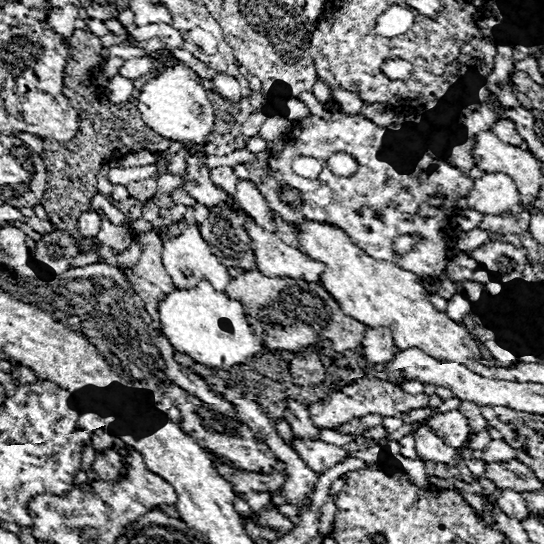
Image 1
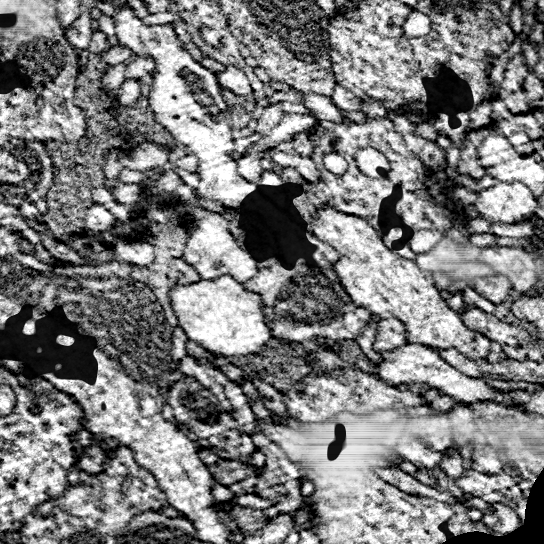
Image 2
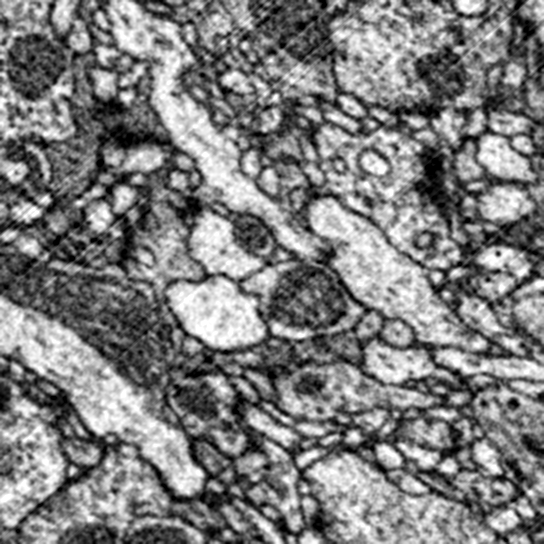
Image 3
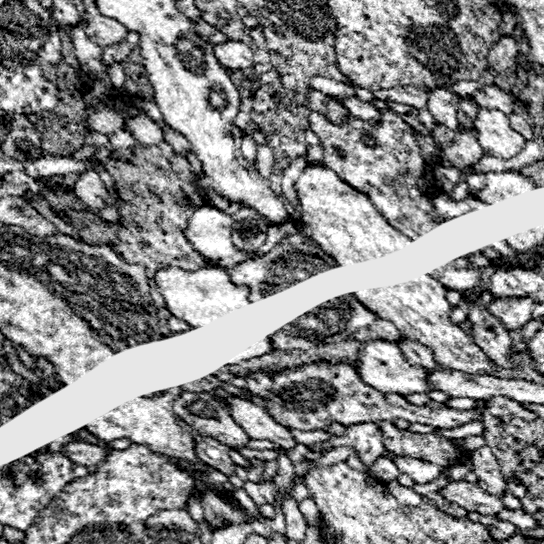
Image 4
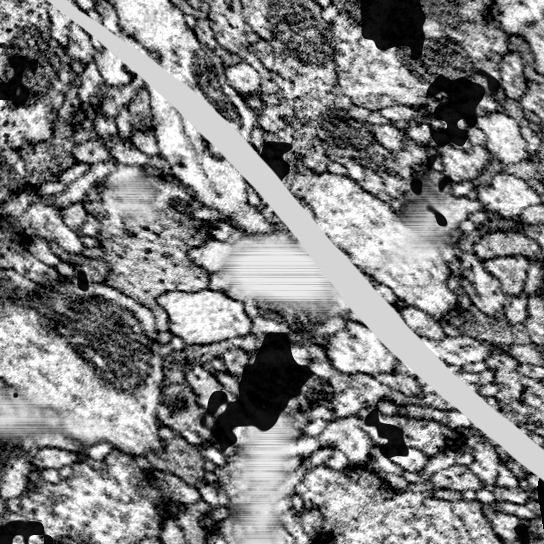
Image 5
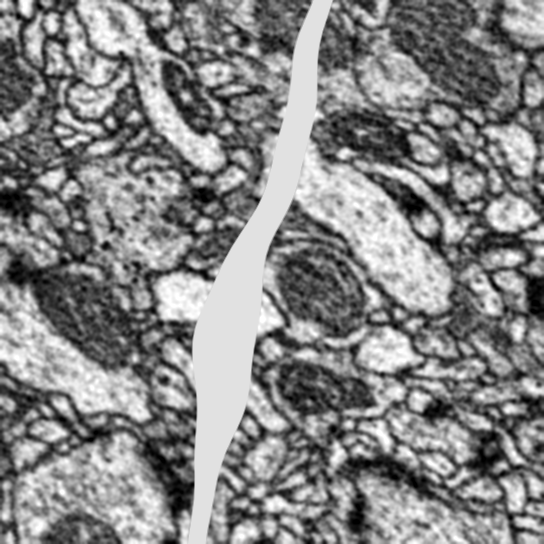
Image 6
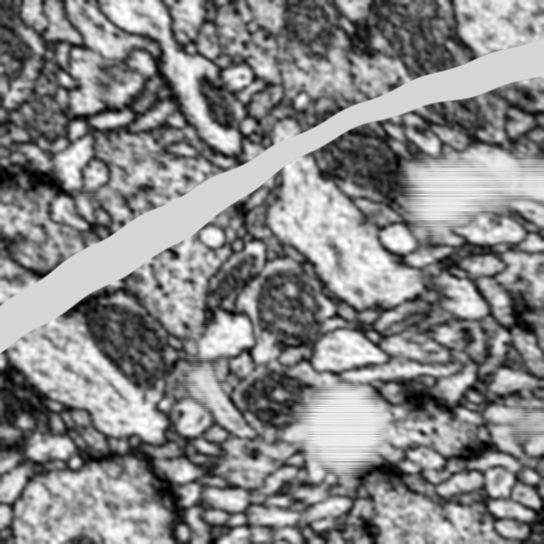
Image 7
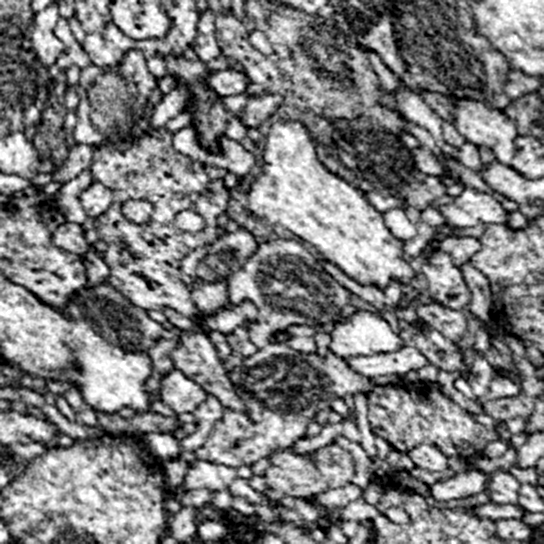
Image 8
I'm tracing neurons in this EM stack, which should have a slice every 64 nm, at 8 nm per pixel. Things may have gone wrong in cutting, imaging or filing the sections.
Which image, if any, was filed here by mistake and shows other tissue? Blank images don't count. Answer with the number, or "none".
none

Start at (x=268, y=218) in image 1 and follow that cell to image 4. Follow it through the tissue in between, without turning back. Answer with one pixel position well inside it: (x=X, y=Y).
(x=265, y=157)

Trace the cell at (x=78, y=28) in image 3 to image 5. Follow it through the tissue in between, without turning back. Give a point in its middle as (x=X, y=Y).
(x=80, y=48)

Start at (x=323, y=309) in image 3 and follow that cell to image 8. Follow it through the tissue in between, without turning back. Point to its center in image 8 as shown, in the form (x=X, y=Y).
(x=287, y=285)

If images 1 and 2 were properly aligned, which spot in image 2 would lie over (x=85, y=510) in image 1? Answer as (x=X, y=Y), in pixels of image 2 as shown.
(x=76, y=517)

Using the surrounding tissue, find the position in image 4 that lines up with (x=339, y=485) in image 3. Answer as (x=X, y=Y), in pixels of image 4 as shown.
(x=335, y=496)

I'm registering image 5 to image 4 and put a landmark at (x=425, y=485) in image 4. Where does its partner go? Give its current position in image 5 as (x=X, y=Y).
(x=416, y=472)

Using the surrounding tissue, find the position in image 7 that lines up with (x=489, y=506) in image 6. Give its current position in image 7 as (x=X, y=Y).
(x=474, y=495)

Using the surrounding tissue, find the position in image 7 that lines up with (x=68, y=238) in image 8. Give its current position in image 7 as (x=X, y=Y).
(x=68, y=210)

